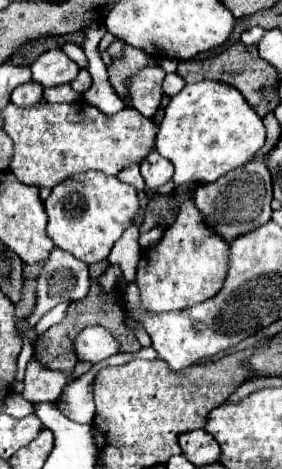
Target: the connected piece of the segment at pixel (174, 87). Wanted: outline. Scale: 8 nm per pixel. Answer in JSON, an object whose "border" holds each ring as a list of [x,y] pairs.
{"border":[[[167,74],[165,80],[163,80],[163,94],[165,94],[165,96],[175,96],[183,86],[185,86],[185,82],[183,82],[181,76],[177,76],[177,74]]]}

